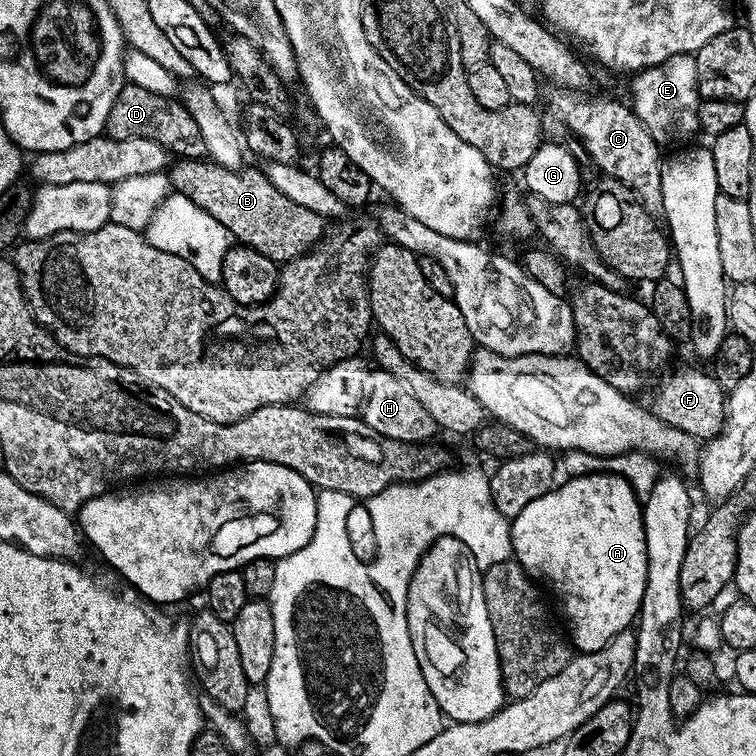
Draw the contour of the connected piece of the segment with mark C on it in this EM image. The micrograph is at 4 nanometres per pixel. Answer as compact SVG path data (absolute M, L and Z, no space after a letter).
M560 94L556 104L560 107L560 112L564 115L564 120L568 123L568 128L573 132L575 139L580 142L588 152L588 159L594 165L604 171L605 177L611 178L625 184L627 188L635 194L640 205L648 212L660 214L664 211L664 199L662 198L662 163L661 145L656 143L655 138L650 134L650 130L646 130L646 126L642 126L642 122L636 117L635 112L627 103L619 104L616 100L607 100L604 96L584 96L588 94L576 94L571 100L571 95Z

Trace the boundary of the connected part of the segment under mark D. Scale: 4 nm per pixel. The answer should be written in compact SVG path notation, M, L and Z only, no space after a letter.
M125 83L118 98L114 98L114 106L110 106L110 114L104 123L104 132L115 140L150 138L176 158L199 160L207 157L205 139L198 130L198 123L194 122L194 118L179 99L169 99L162 94L150 93L149 90L132 83Z

